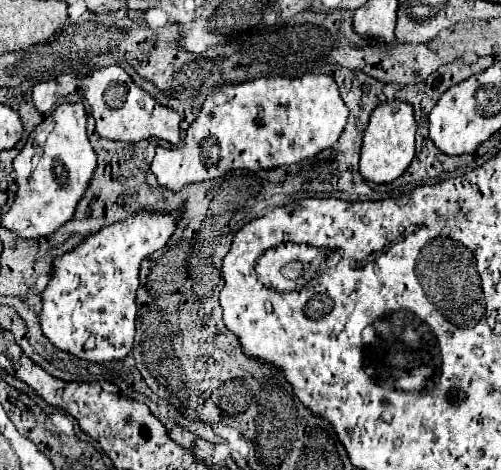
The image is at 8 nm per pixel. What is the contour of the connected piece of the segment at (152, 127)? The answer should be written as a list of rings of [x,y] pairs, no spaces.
[[[116,64],[94,70],[92,76],[84,76],[84,78],[40,82],[32,88],[32,102],[38,108],[38,112],[48,114],[56,106],[58,98],[72,94],[72,92],[80,94],[88,102],[90,114],[96,120],[96,132],[102,138],[124,140],[124,142],[138,142],[144,138],[162,138],[170,144],[178,144],[178,140],[180,140],[178,112],[168,108],[168,106],[162,106],[158,100],[154,100],[152,94],[148,94],[146,90],[136,86],[134,80],[126,74],[126,70],[116,66]]]

